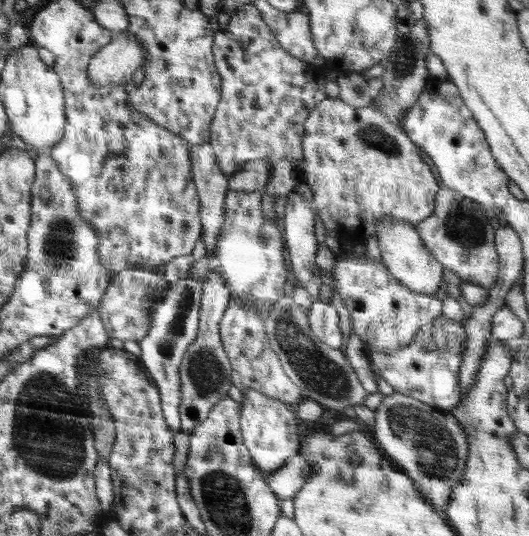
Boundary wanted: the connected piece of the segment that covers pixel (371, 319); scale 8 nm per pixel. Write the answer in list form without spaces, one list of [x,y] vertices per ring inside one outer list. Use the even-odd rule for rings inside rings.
[[[359,253],[342,255],[333,264],[336,289],[350,313],[352,332],[364,341],[366,348],[395,352],[408,345],[418,329],[442,315],[442,300],[426,293],[410,290],[388,272],[381,261]]]

